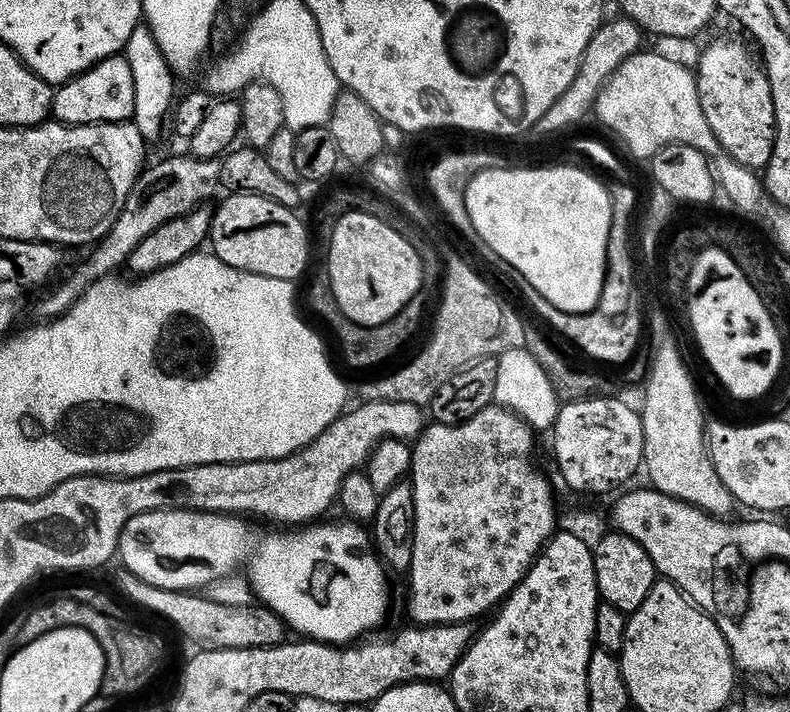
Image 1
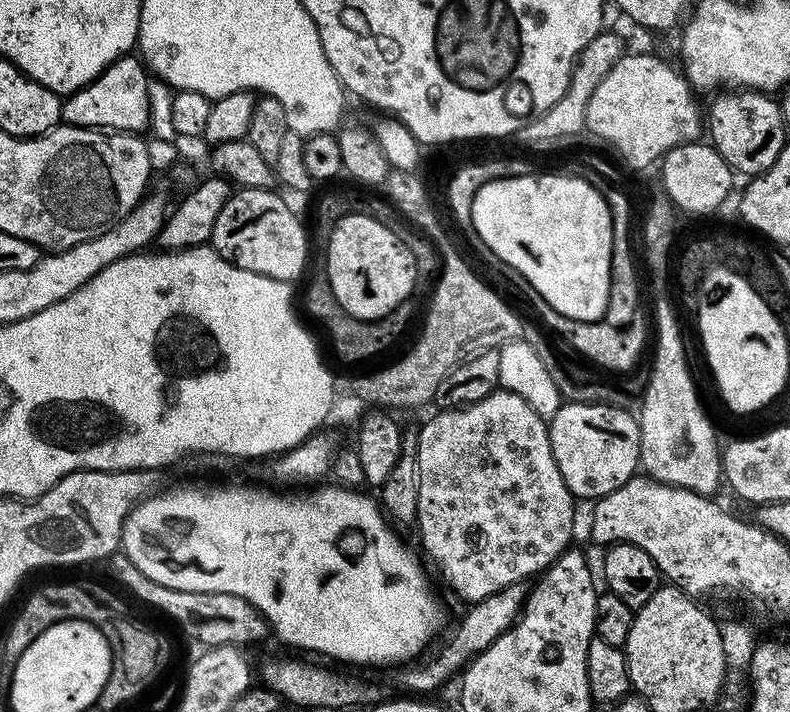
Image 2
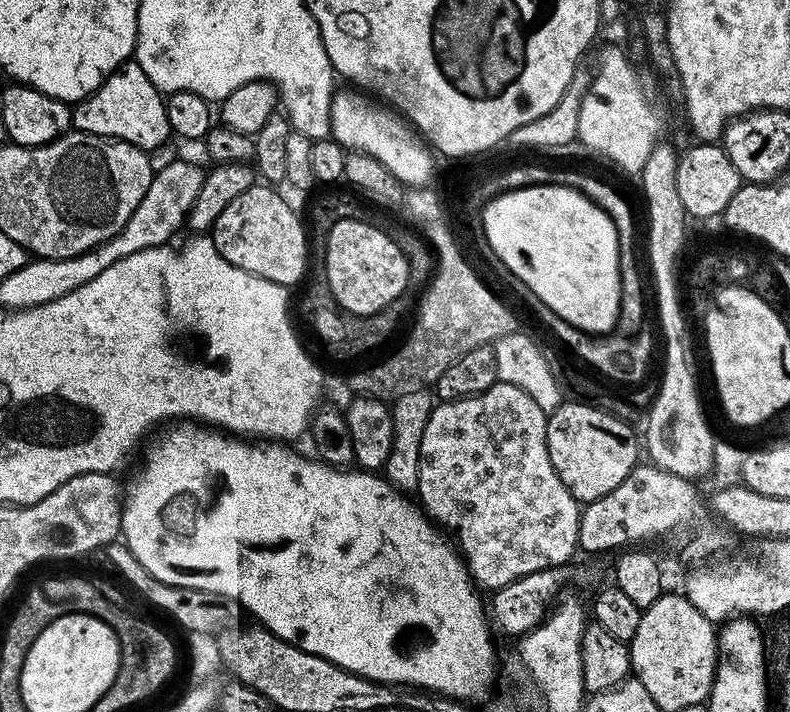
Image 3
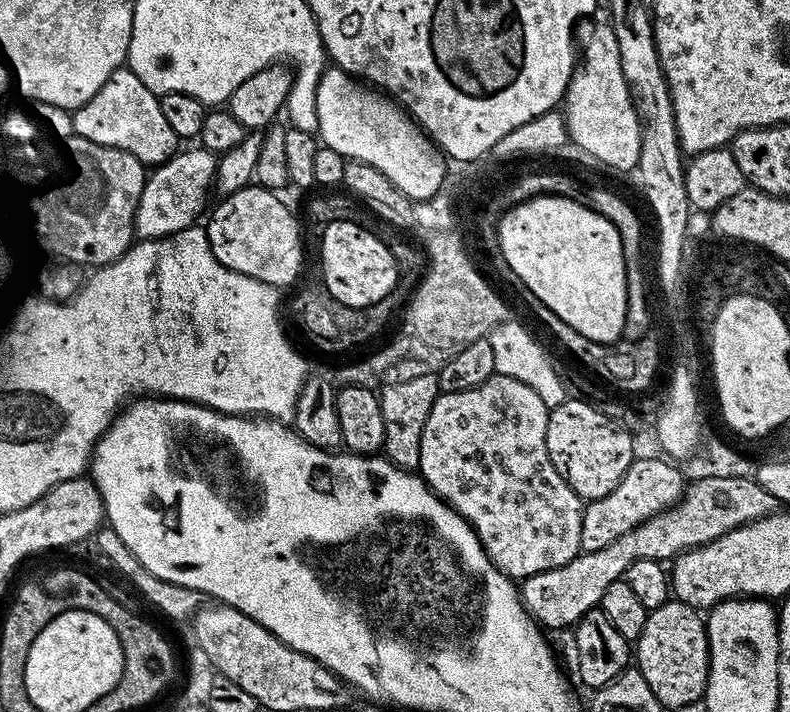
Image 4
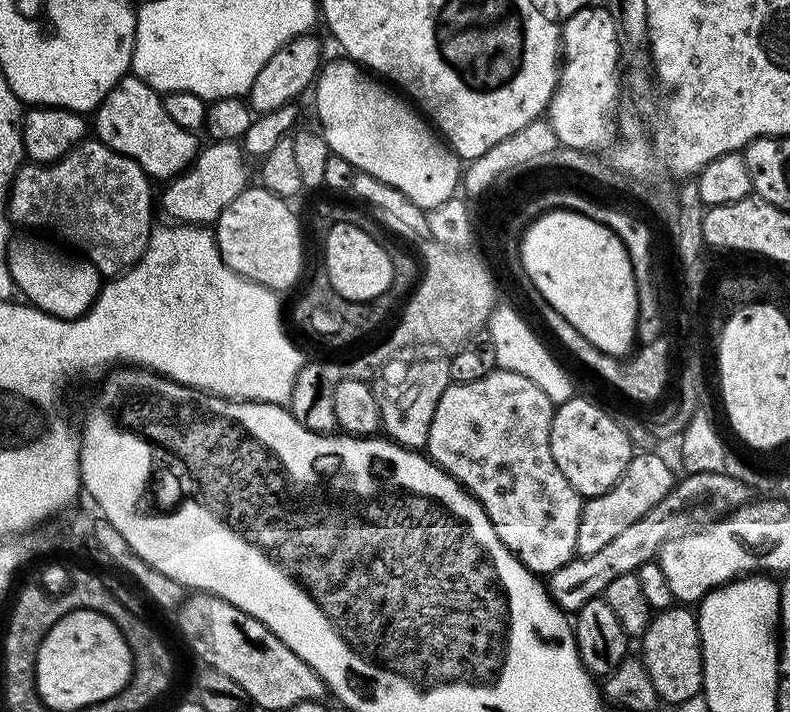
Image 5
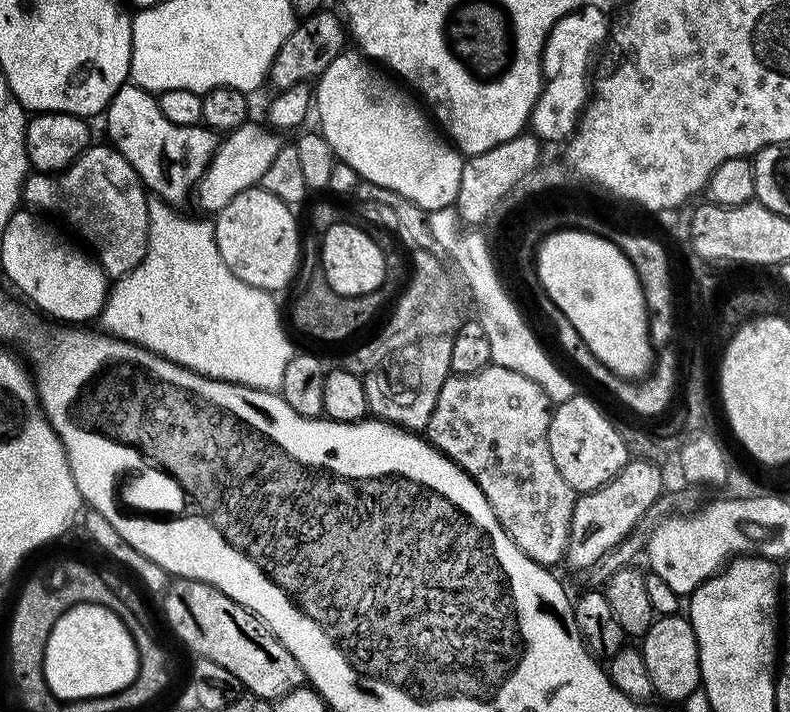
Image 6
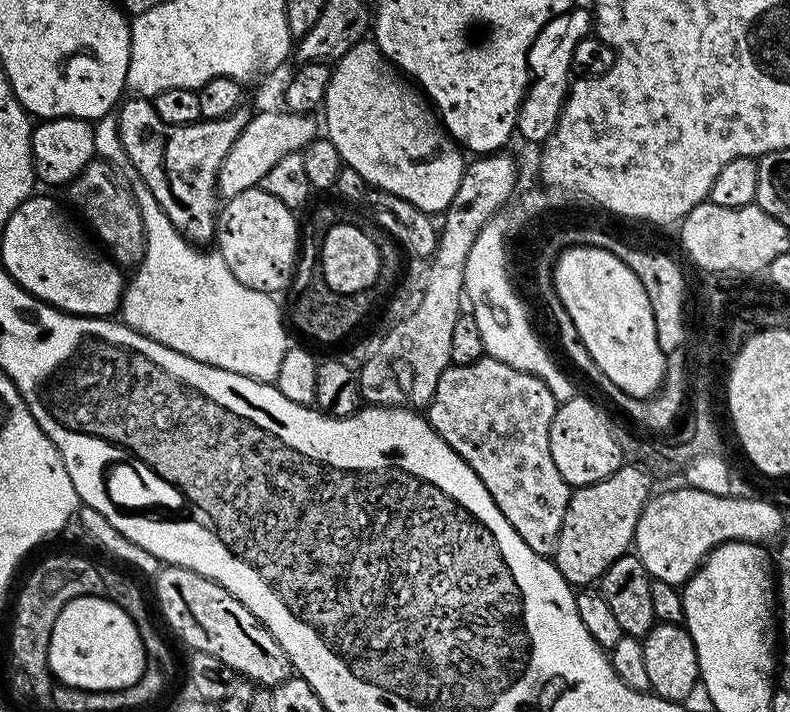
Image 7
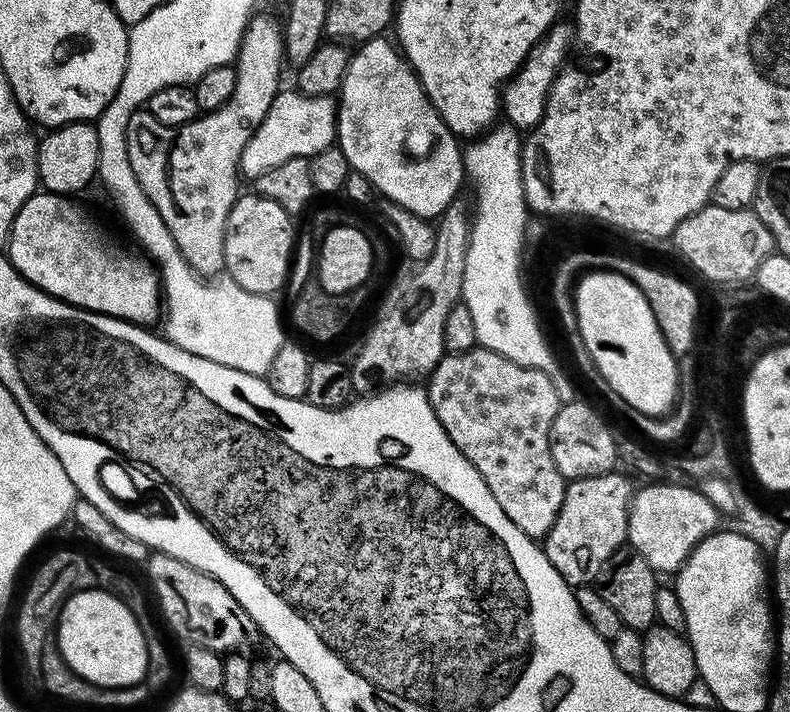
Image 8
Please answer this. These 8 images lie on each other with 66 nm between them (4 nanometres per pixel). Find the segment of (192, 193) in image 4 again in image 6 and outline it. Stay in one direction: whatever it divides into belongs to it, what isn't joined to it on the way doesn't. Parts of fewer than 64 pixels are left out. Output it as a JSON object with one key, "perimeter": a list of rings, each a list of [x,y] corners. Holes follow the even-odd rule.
{"perimeter":[[[263,123],[260,124],[243,124],[241,128],[235,128],[233,132],[227,133],[217,143],[216,152],[194,189],[194,200],[197,200],[209,214],[222,211],[226,202],[242,194],[242,190],[257,187],[262,174],[266,174],[267,168],[270,167],[270,162],[278,158],[278,150],[282,147],[281,137],[273,129]]]}

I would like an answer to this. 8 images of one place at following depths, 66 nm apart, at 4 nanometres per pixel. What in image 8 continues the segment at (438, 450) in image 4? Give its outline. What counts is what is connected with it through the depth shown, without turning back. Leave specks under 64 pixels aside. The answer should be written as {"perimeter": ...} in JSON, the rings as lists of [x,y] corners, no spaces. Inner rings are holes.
{"perimeter":[[[474,347],[465,352],[450,352],[436,363],[427,377],[428,401],[442,422],[442,430],[462,450],[462,454],[472,463],[474,470],[482,474],[482,482],[494,494],[498,506],[502,506],[506,518],[533,538],[547,536],[558,514],[562,510],[566,481],[558,474],[550,450],[550,438],[554,418],[562,406],[558,390],[551,376],[537,368],[527,368],[489,348]]]}

